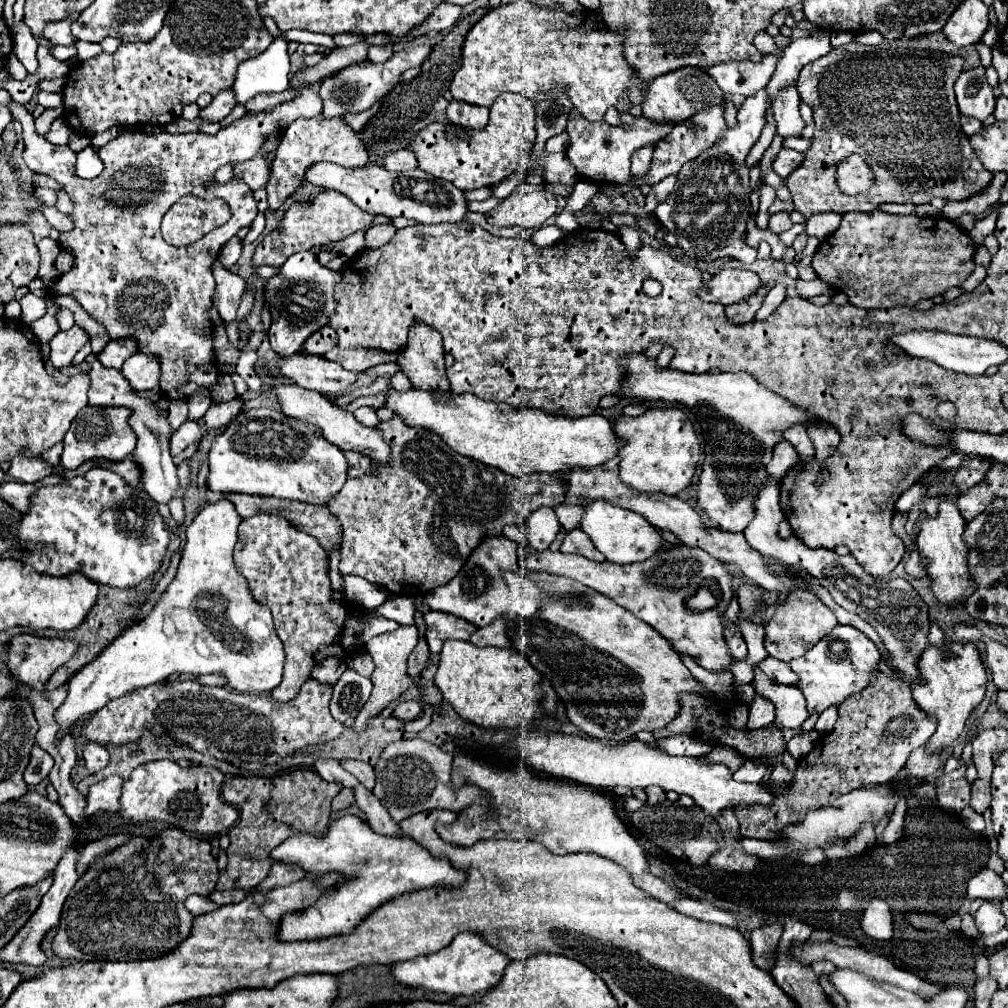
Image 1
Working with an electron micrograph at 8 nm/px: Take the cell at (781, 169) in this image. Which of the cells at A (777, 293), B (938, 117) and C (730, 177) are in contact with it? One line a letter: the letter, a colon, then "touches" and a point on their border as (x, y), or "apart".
A: apart
B: touches (796, 168)
C: apart

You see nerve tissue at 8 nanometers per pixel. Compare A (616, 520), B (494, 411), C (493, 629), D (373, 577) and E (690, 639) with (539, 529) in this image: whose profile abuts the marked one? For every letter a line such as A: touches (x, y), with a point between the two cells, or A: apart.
A: apart
B: apart
C: apart
D: touches (535, 510)
E: touches (539, 550)

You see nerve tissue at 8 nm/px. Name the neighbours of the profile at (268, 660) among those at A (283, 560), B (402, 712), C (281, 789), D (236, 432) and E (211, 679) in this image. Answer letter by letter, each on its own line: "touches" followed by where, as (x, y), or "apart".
A: touches (259, 603)
B: apart
C: apart
D: touches (216, 498)
E: touches (216, 672)

